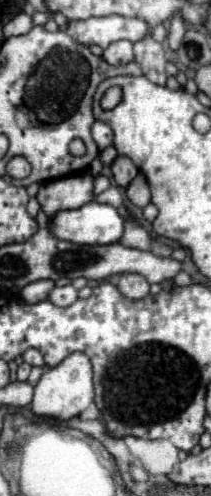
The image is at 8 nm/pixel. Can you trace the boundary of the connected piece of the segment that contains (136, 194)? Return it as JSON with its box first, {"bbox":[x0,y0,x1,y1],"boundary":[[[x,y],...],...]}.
{"bbox":[127,173,151,207],"boundary":[[[139,173],[139,175],[133,179],[133,183],[127,187],[127,197],[129,197],[129,201],[131,201],[133,205],[137,205],[137,207],[149,205],[151,193],[149,193],[149,185],[147,185],[147,181],[145,181],[145,177],[143,177],[141,173]]]}

